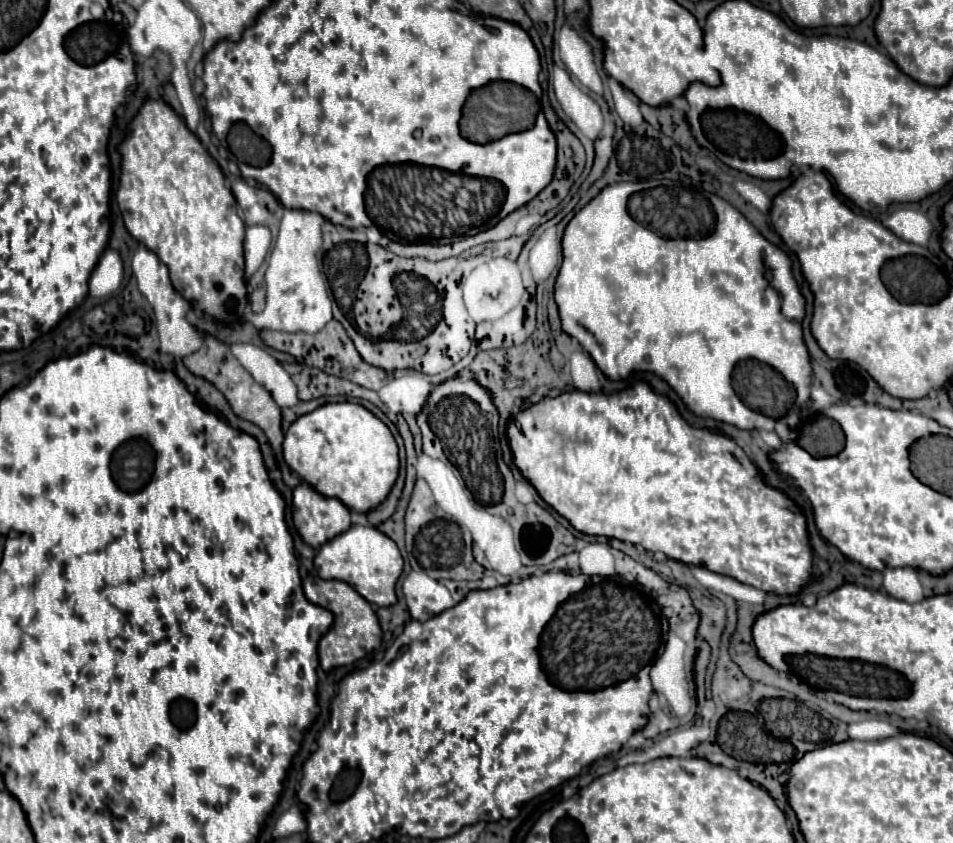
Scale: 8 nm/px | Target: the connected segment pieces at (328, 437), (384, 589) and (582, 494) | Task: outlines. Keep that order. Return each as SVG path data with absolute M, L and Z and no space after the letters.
M328 403L302 417L298 417L284 439L284 459L292 471L296 471L302 481L312 485L318 493L326 497L340 499L348 509L366 513L386 499L390 487L398 477L398 445L390 429L374 417L368 409L354 403Z
M352 525L346 533L340 533L338 537L322 545L318 549L318 555L314 557L314 567L322 579L344 581L352 585L366 601L378 607L396 603L394 587L402 573L402 565L404 561L396 543L372 525Z
M638 381L632 387L626 387L626 389L614 391L614 393L574 389L574 391L564 391L556 397L544 395L538 403L528 403L514 417L508 419L506 435L508 435L508 445L512 449L512 455L514 455L514 465L520 469L524 479L528 479L536 487L538 495L580 533L604 535L604 537L628 541L632 545L642 545L648 553L660 551L674 561L682 561L686 565L698 565L698 567L710 569L720 575L734 577L740 583L752 585L752 587L768 591L768 593L776 593L776 595L794 595L800 591L800 587L804 583L810 581L812 551L808 547L806 519L800 513L800 509L796 509L794 503L784 493L780 493L772 487L766 487L762 483L762 477L758 475L758 471L752 465L752 461L748 459L748 455L732 439L712 433L712 431L706 431L706 429L692 427L690 423L686 423L682 419L676 405L666 395L658 395L644 381Z

